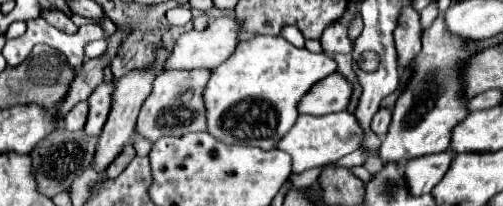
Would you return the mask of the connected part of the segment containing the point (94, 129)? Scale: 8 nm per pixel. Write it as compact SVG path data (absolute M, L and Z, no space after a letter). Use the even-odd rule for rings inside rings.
M113 82L99 84L91 96L89 96L89 118L85 124L85 132L89 136L99 136L103 130L103 124L107 122L109 110L111 110L111 94L115 90Z

